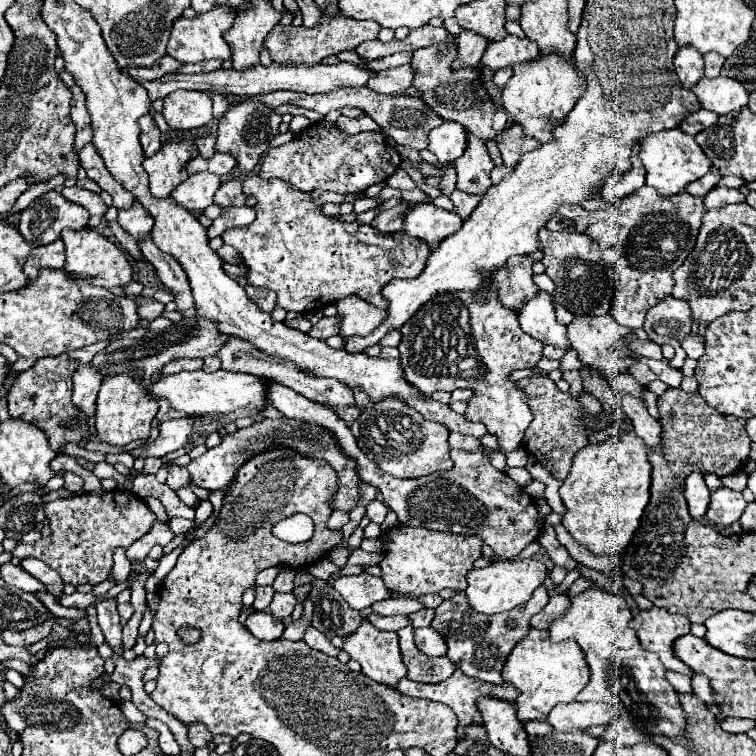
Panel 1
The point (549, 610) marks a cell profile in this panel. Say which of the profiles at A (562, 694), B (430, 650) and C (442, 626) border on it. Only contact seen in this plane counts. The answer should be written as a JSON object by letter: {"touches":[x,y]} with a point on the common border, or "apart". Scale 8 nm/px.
{"A":{"touches":[538,628]},"B":"apart","C":{"touches":[539,610]}}

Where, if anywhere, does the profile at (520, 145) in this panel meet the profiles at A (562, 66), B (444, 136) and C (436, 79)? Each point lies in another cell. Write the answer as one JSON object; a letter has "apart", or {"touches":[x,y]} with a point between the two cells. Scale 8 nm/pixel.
{"A":{"touches":[526,135]},"B":"apart","C":{"touches":[505,132]}}

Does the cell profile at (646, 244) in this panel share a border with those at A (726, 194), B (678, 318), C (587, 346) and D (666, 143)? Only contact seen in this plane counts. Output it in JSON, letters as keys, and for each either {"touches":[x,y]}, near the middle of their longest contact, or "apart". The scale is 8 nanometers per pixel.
{"A":{"touches":[701,205]},"B":{"touches":[652,307]},"C":{"touches":[623,324]},"D":{"touches":[659,194]}}

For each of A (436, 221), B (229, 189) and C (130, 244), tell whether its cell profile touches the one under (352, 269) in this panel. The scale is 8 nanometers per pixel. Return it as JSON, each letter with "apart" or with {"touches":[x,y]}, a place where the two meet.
{"A":{"touches":[417,237]},"B":{"touches":[242,190]},"C":"apart"}

